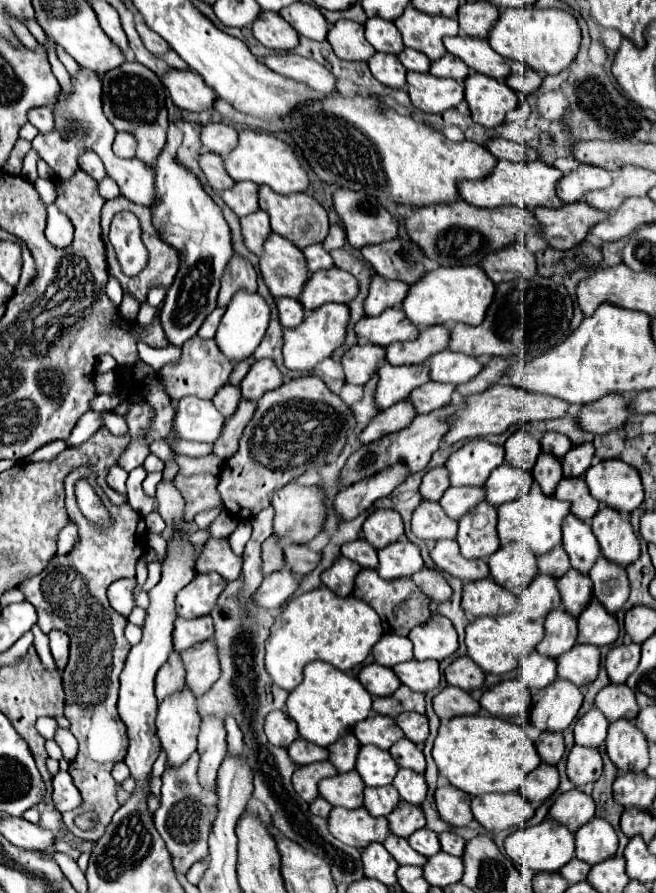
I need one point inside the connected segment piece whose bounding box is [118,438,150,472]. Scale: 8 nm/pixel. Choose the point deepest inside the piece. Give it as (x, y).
(135, 453)

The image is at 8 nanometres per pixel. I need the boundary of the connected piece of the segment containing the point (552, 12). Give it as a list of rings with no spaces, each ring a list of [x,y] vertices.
[[[506,8],[488,32],[490,46],[504,58],[518,60],[542,74],[558,74],[570,66],[580,46],[580,26],[574,16],[558,8]]]

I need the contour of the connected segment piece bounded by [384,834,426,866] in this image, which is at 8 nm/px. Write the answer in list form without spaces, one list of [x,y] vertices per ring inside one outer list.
[[[390,834],[384,840],[384,848],[394,856],[394,860],[398,864],[412,864],[412,866],[424,866],[426,864],[426,856],[418,854],[416,850],[412,850],[410,844],[406,842],[406,838]]]

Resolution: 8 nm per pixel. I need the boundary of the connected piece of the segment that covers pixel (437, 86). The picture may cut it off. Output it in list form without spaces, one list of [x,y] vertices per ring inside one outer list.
[[[408,72],[408,94],[412,104],[422,112],[444,112],[464,100],[464,86],[450,78]]]

